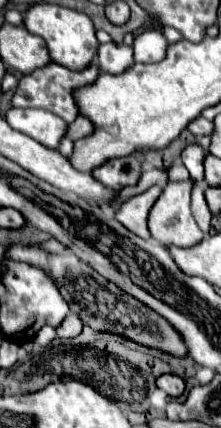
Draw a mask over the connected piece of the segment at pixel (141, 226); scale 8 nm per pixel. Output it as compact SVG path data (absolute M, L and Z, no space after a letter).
M151 186L149 190L145 190L143 194L131 196L129 200L125 200L119 210L115 212L115 218L133 234L137 234L139 238L151 238L149 228L147 228L147 216L151 206L155 204L155 200L159 198L161 188L159 186Z

